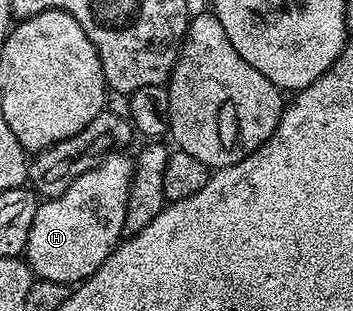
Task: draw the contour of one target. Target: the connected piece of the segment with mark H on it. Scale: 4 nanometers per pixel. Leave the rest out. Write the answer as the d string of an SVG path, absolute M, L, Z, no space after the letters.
M120 150L107 153L105 164L81 171L60 196L45 199L34 214L26 249L26 263L39 279L75 286L90 278L124 236L128 187L134 160Z

